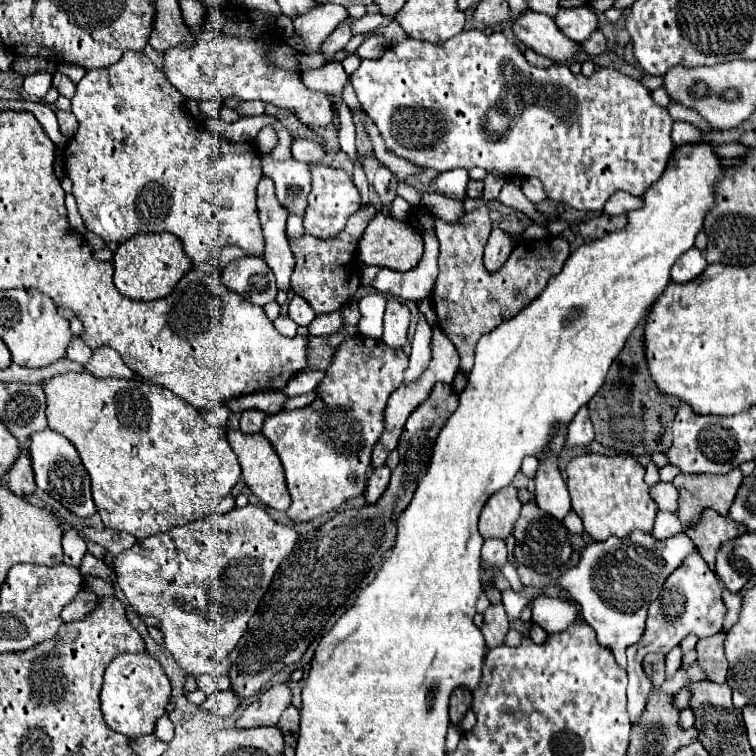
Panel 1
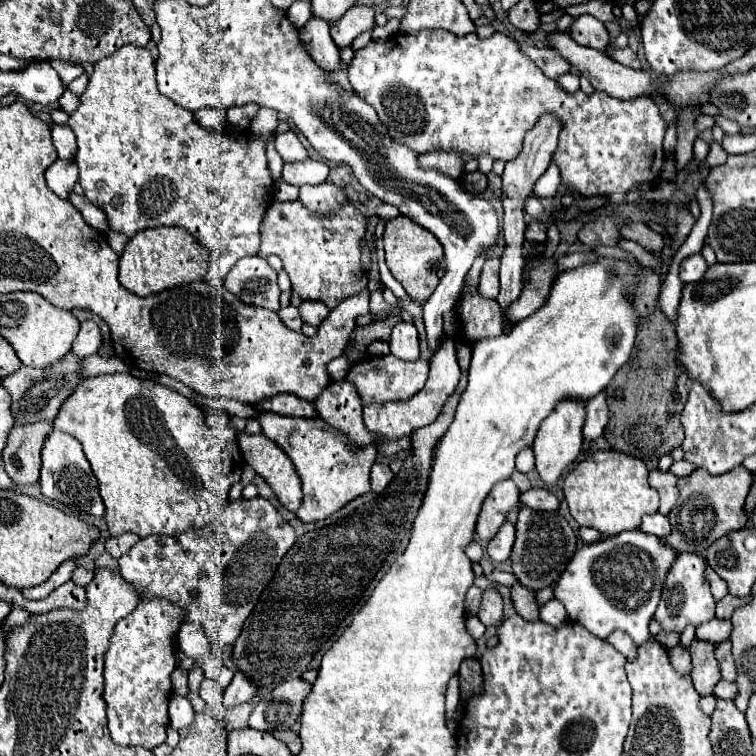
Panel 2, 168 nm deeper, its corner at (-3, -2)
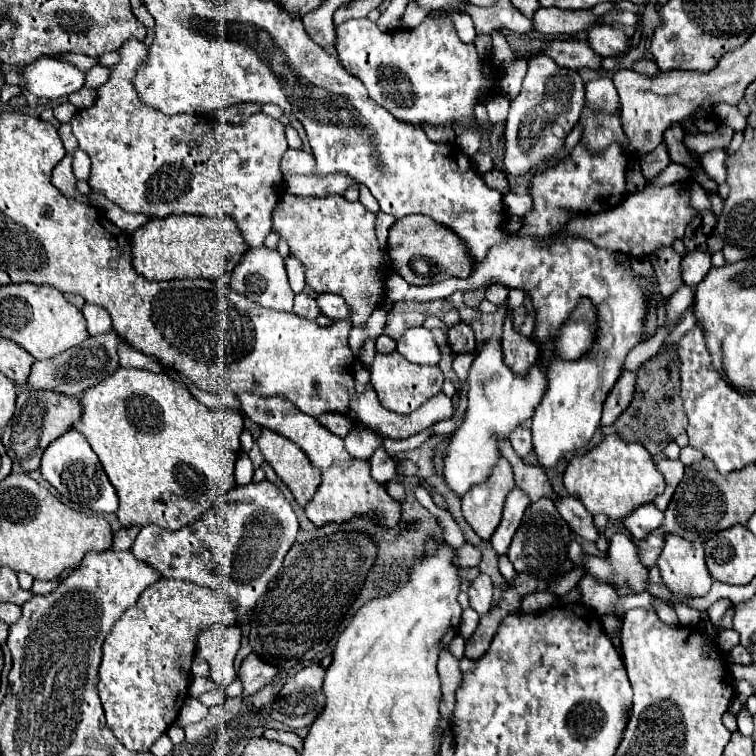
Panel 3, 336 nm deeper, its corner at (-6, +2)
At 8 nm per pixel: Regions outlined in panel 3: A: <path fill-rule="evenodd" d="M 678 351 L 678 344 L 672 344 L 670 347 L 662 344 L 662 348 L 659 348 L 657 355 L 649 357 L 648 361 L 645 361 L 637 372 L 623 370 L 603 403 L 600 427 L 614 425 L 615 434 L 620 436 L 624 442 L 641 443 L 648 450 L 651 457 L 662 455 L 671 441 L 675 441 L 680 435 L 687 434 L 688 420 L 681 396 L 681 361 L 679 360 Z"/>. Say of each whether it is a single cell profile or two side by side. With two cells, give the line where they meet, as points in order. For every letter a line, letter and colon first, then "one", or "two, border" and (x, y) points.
A: two, border (635, 372), (634, 390), (631, 399), (613, 424)

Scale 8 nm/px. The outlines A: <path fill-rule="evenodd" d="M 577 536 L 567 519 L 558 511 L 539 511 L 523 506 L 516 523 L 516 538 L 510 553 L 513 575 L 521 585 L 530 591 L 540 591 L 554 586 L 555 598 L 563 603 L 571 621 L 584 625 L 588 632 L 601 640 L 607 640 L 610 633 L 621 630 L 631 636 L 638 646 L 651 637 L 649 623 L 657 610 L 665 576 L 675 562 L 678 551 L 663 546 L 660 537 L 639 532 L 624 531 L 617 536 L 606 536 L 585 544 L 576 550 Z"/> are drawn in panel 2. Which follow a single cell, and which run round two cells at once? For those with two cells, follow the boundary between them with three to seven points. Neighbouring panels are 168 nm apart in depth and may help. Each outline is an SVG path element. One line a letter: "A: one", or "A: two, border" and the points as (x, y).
A: two, border (576, 550), (565, 568), (553, 585)

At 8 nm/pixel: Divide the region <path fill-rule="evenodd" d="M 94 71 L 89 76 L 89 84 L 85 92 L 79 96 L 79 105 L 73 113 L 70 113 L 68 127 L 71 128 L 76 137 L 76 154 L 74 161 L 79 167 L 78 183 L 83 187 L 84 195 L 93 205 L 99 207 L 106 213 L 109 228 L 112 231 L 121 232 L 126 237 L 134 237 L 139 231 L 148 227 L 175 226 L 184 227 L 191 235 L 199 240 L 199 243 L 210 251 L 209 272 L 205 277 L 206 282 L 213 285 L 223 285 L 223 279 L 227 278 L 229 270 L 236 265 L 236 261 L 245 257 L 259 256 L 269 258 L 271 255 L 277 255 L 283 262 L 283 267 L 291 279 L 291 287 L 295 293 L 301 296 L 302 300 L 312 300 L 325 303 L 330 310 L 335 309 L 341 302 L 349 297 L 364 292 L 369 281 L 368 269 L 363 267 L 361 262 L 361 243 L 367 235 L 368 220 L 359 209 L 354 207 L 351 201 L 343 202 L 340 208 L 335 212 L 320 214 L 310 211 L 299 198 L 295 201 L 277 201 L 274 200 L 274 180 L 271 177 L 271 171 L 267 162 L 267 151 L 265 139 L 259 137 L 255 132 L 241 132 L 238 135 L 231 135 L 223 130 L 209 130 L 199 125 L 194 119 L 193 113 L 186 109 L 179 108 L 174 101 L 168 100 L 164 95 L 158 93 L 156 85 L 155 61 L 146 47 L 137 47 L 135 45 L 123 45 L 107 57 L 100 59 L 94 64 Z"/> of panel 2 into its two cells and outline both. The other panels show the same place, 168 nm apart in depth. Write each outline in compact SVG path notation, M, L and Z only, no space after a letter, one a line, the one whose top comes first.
M123 45L107 57L100 59L94 64L94 71L89 76L89 84L85 92L79 96L79 105L73 113L70 113L68 127L71 128L76 137L76 154L74 161L79 167L78 183L83 187L84 195L93 205L99 207L106 213L109 228L112 231L121 232L126 237L134 237L139 231L148 227L175 226L184 227L191 235L199 240L199 243L210 251L209 272L205 277L206 282L213 285L223 285L223 279L227 278L229 270L236 265L236 261L245 257L258 256L260 251L260 228L266 209L274 201L274 180L267 162L267 151L265 139L259 137L255 132L241 132L231 135L223 130L209 130L199 125L194 119L193 113L179 108L174 101L168 100L164 95L158 93L156 85L155 61L146 47L135 45Z
M299 198L285 202L274 200L264 213L260 228L261 244L258 256L269 258L273 254L277 255L291 279L291 291L298 293L302 300L317 300L333 310L349 297L364 292L370 282L368 269L365 269L361 262L361 243L366 239L367 225L368 220L365 215L354 207L351 201L343 202L335 212L323 215L307 209Z

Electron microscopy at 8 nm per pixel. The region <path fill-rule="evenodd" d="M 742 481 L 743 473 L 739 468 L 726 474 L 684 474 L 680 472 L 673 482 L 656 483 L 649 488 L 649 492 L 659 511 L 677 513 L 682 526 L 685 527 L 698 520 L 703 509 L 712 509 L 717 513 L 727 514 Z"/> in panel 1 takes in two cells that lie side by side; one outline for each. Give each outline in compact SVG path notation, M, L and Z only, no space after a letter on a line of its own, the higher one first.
M739 468L726 474L680 472L673 484L680 492L677 514L682 526L690 526L698 520L703 509L727 514L742 481L743 473Z
M659 482L649 488L652 499L656 502L659 511L677 513L680 492L673 482Z

